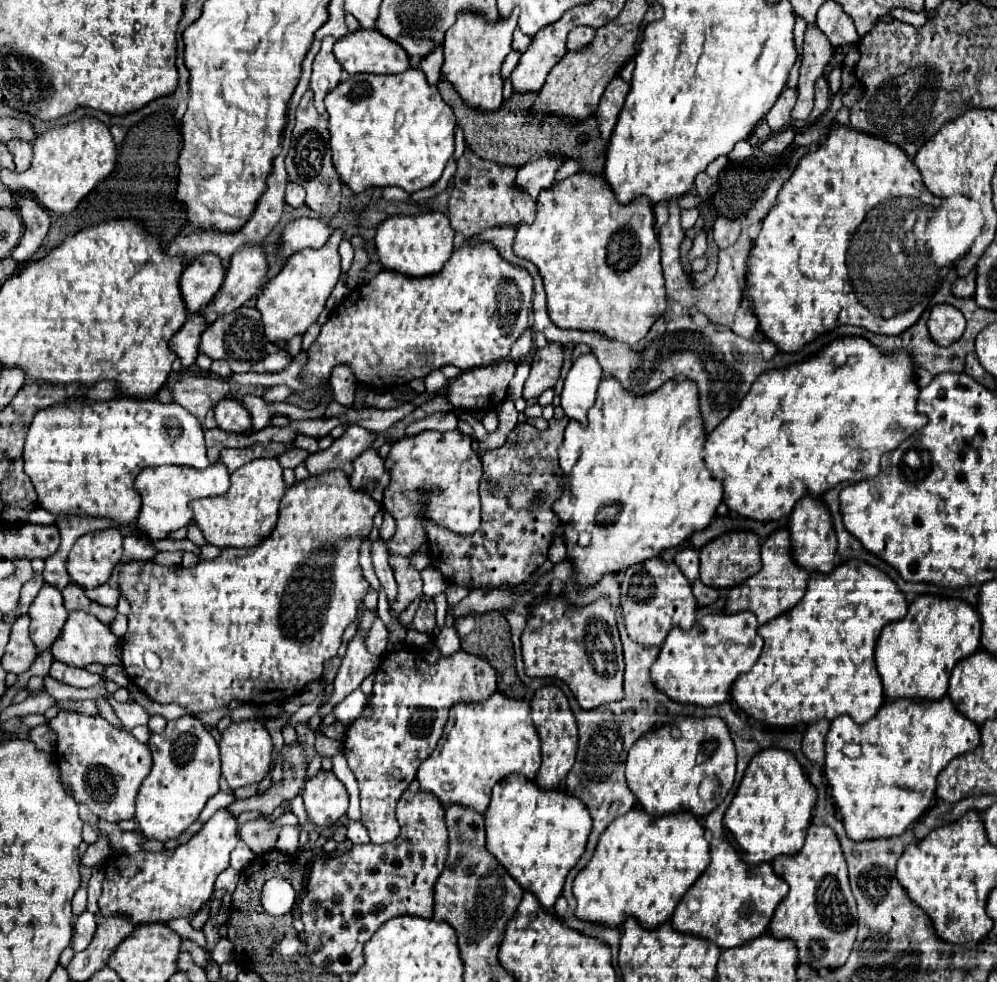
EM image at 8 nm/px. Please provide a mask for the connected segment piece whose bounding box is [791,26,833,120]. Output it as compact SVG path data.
M809 26L805 32L805 44L803 44L803 60L799 70L799 98L795 108L791 110L793 120L805 120L811 114L813 108L813 90L817 78L825 74L825 68L831 60L833 48L825 34L817 26Z

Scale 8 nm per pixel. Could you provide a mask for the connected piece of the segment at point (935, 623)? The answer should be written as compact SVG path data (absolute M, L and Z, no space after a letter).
M921 594L909 604L907 616L883 628L877 646L875 662L883 680L887 700L921 698L941 700L947 694L953 666L979 650L981 622L977 610L957 598L939 598Z

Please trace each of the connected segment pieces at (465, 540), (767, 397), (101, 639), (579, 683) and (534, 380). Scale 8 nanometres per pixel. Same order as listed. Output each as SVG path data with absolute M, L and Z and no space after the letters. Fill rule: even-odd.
M567 418L561 422L551 420L545 432L533 432L531 424L517 424L515 430L507 436L505 446L497 450L489 450L481 456L483 462L483 478L481 478L481 530L473 536L459 536L451 530L435 526L433 522L423 522L429 532L429 550L431 564L447 576L447 582L461 584L467 588L497 588L503 582L523 584L529 576L547 560L547 550L553 540L553 532L559 528L559 520L551 510L553 502L561 496L559 480L561 468L557 466L557 450L563 442L563 430L567 426Z
M849 336L849 338L839 338L839 340L831 342L827 348L823 348L823 352L819 352L817 356L813 356L805 362L793 364L785 370L769 370L769 372L761 374L761 378L757 378L753 382L751 390L741 400L741 404L733 410L733 414L729 414L729 418L725 418L725 422L721 422L713 430L713 434L707 436L707 442L703 448L705 470L709 470L709 474L713 474L713 478L717 478L723 484L723 502L727 504L727 508L731 512L737 512L743 518L751 518L751 520L759 520L759 522L781 520L781 518L787 518L791 514L795 502L801 500L803 496L821 498L827 490L835 488L839 482L847 482L847 480L849 482L863 482L865 478L877 476L881 456L885 452L895 450L903 440L907 440L913 432L917 432L921 426L927 424L927 418L915 410L919 386L917 386L913 372L915 372L915 366L913 366L913 360L907 352L895 352L891 356L885 356L873 344L869 344L865 338Z
M71 612L69 614L61 634L57 636L57 640L51 648L51 654L53 654L53 660L59 660L59 662L75 666L75 668L85 668L87 664L93 664L93 662L99 662L103 666L121 664L119 638L109 628L105 628L103 622L99 622L97 618L93 618L85 612Z
M537 598L533 602L533 616L523 630L521 644L525 674L531 678L563 680L585 710L617 702L625 696L623 650L615 612L607 598L599 598L585 608L569 608L563 598Z
M547 344L545 348L537 348L533 350L533 362L531 362L531 372L529 378L523 386L523 398L531 400L531 398L539 398L545 390L555 388L559 374L561 374L561 366L563 366L563 348L559 344Z

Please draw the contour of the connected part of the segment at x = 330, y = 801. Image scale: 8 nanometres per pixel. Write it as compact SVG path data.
M319 772L305 784L303 802L313 824L331 826L347 814L349 796L333 772Z

